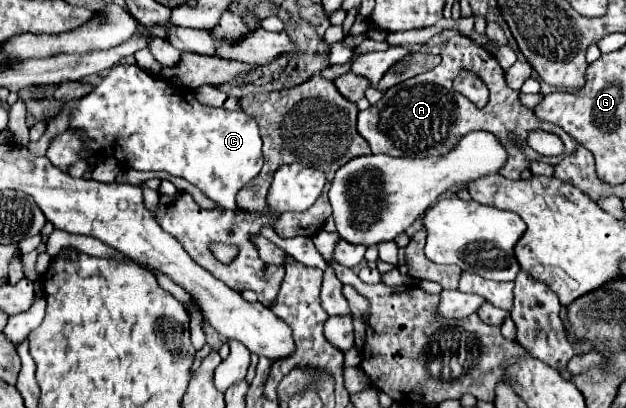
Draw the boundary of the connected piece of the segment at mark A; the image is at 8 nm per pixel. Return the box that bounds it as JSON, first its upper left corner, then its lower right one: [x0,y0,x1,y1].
[358,34,578,180]

